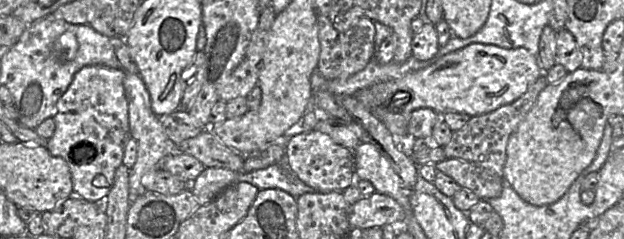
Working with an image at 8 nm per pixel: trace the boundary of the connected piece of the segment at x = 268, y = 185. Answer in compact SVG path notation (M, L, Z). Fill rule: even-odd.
M272 164L264 169L259 169L256 171L252 171L249 173L240 172L238 175L237 182L248 182L253 186L257 187L258 190L266 190L266 189L280 189L284 192L287 192L291 196L295 197L296 199L304 193L322 193L327 194L330 192L319 192L307 185L305 185L298 177L296 179L292 179L288 176L285 170L279 164Z

